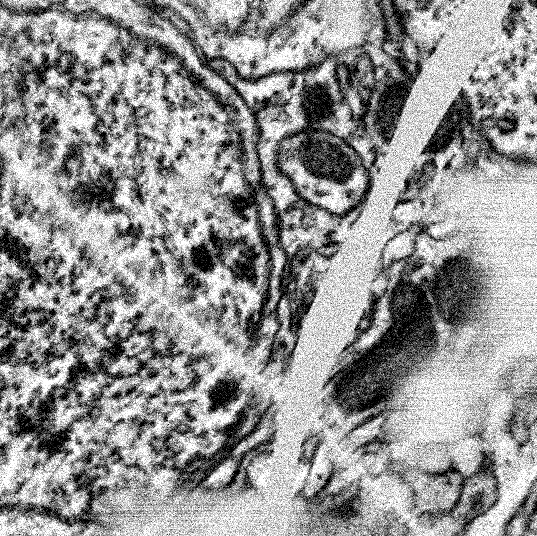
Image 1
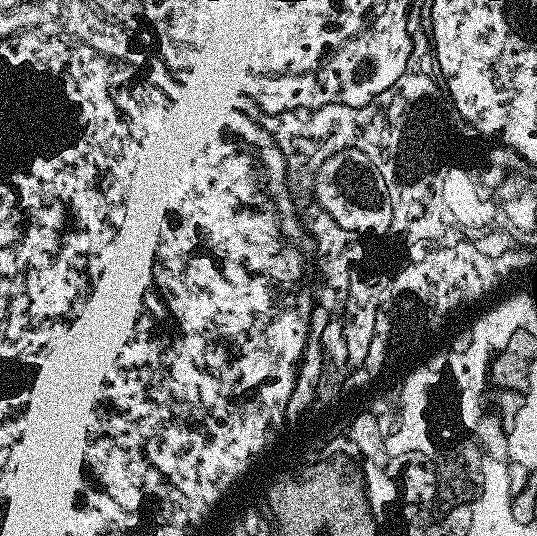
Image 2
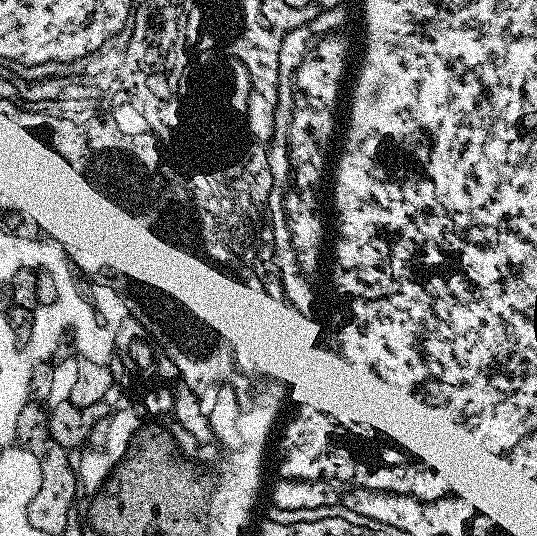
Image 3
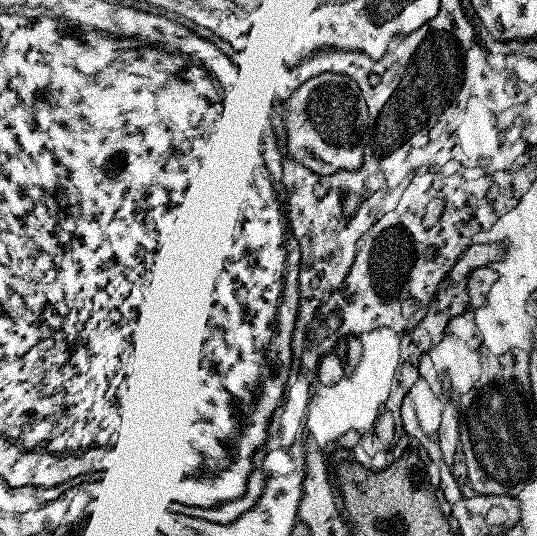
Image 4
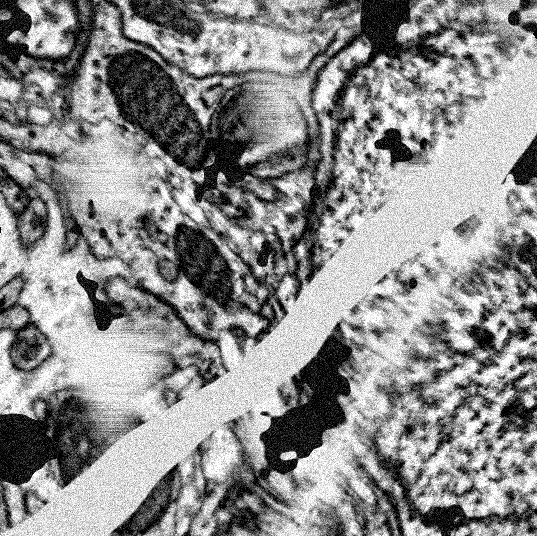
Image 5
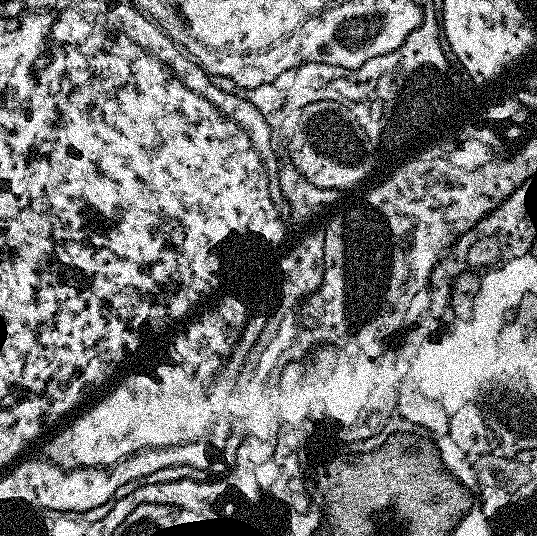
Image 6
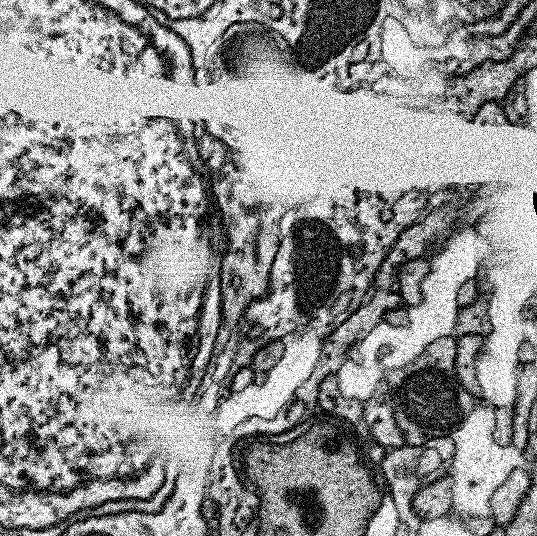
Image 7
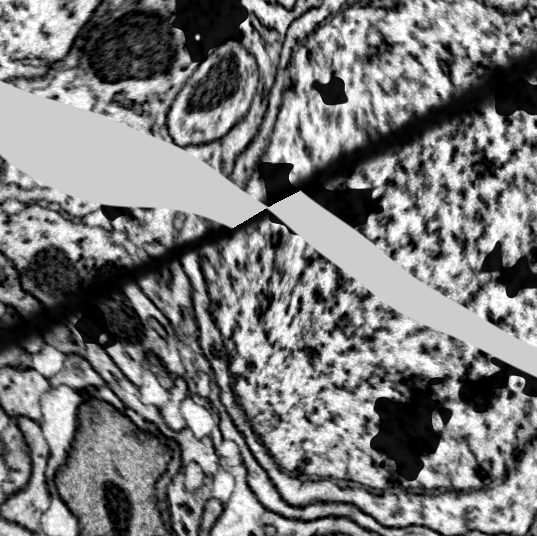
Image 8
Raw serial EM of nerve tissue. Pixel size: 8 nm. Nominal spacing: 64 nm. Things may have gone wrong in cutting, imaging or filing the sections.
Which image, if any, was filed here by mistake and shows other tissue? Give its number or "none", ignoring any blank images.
none

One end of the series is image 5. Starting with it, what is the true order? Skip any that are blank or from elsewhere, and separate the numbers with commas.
5, 4, 7, 6, 2, 8, 1, 3

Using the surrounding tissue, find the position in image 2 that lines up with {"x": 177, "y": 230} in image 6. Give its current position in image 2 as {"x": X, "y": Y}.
{"x": 159, "y": 254}

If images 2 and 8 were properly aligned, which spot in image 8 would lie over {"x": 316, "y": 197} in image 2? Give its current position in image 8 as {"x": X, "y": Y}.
{"x": 258, "y": 100}

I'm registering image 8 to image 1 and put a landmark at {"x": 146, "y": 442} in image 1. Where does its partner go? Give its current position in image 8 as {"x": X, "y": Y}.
{"x": 299, "y": 411}

